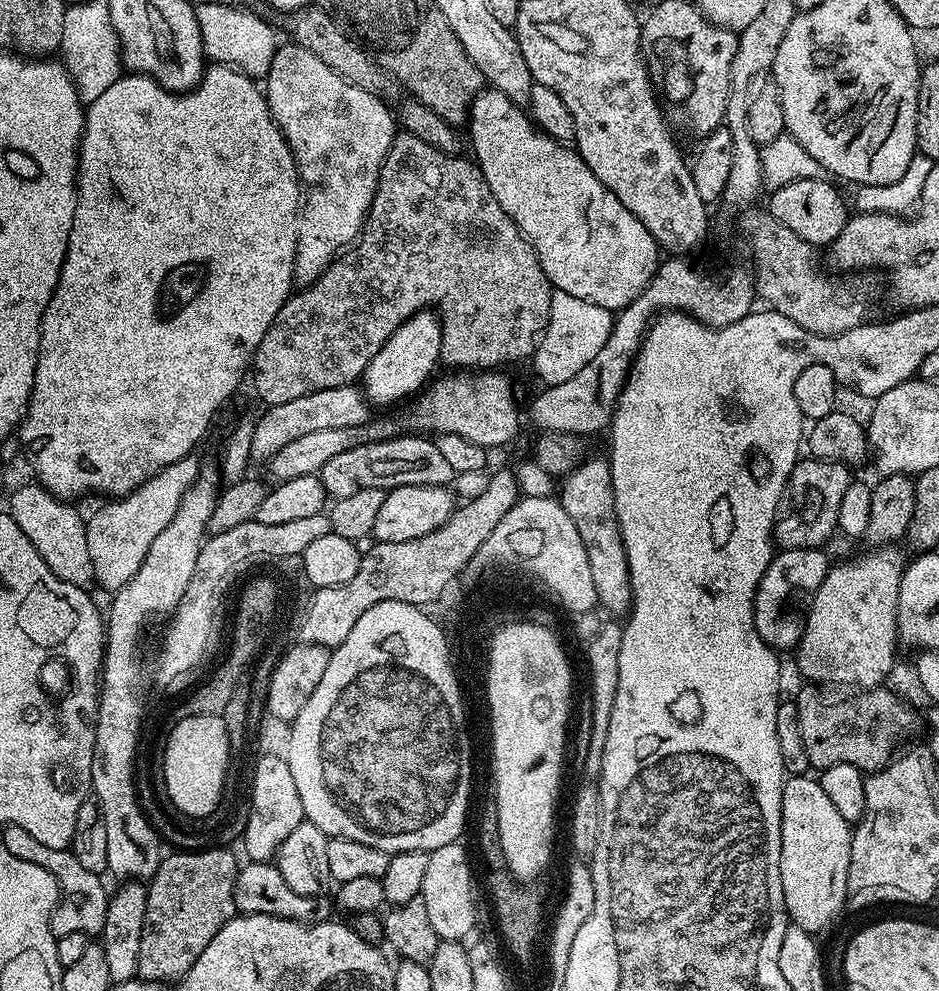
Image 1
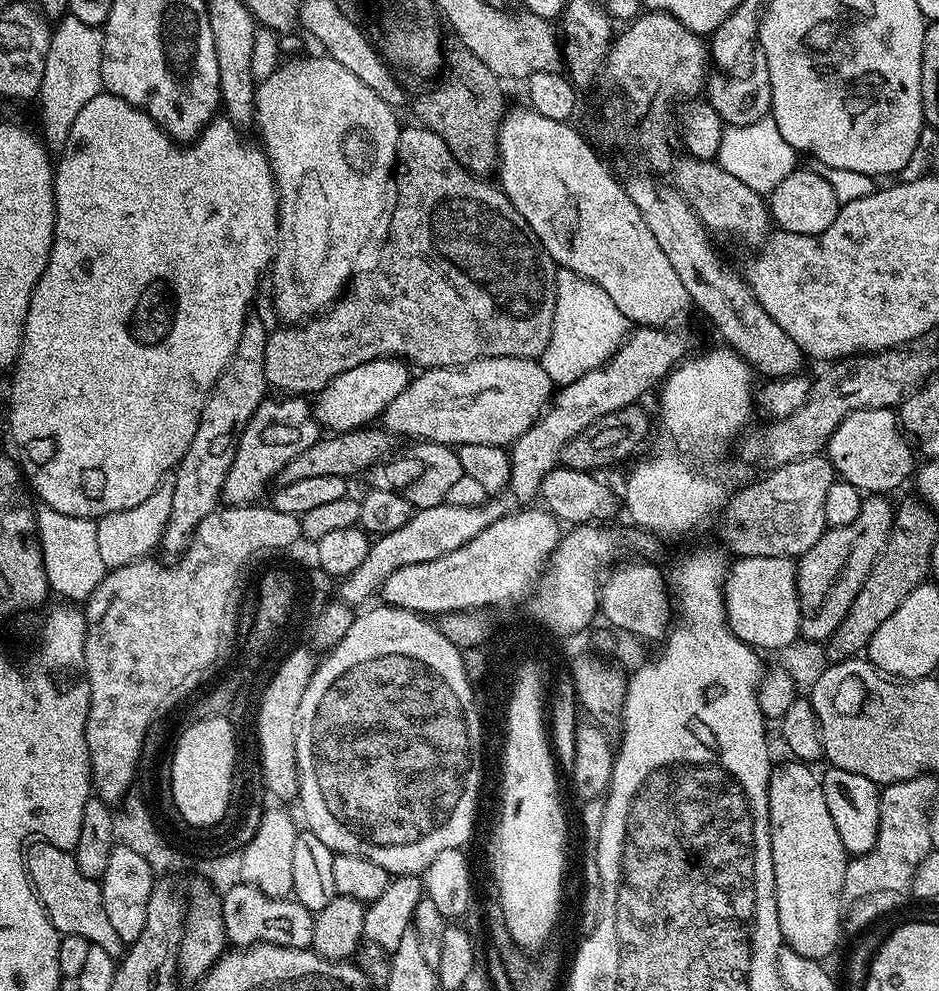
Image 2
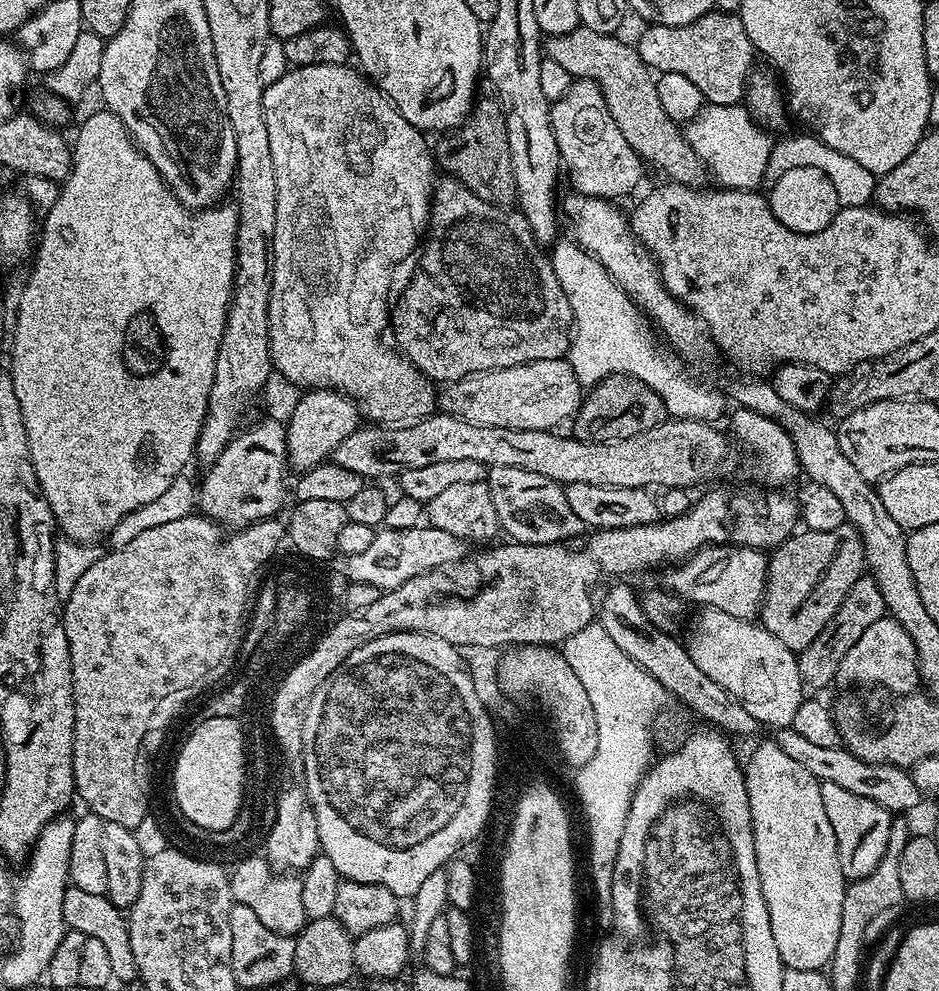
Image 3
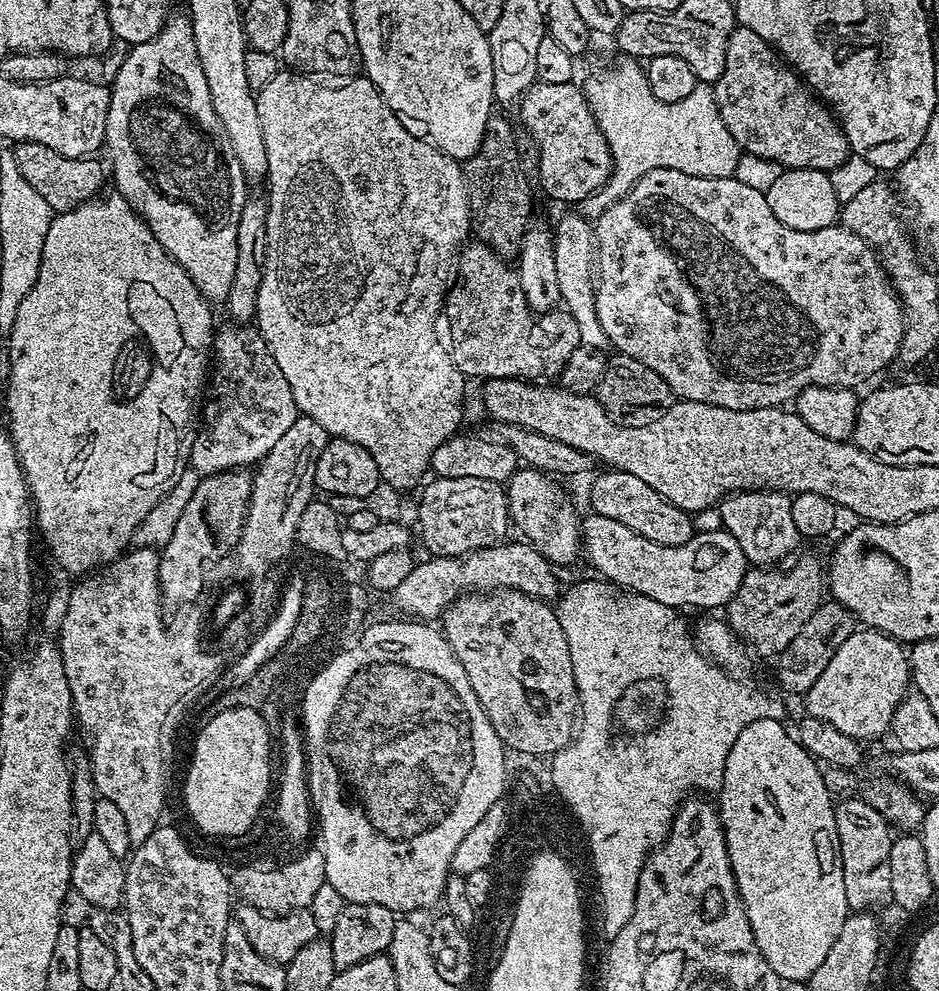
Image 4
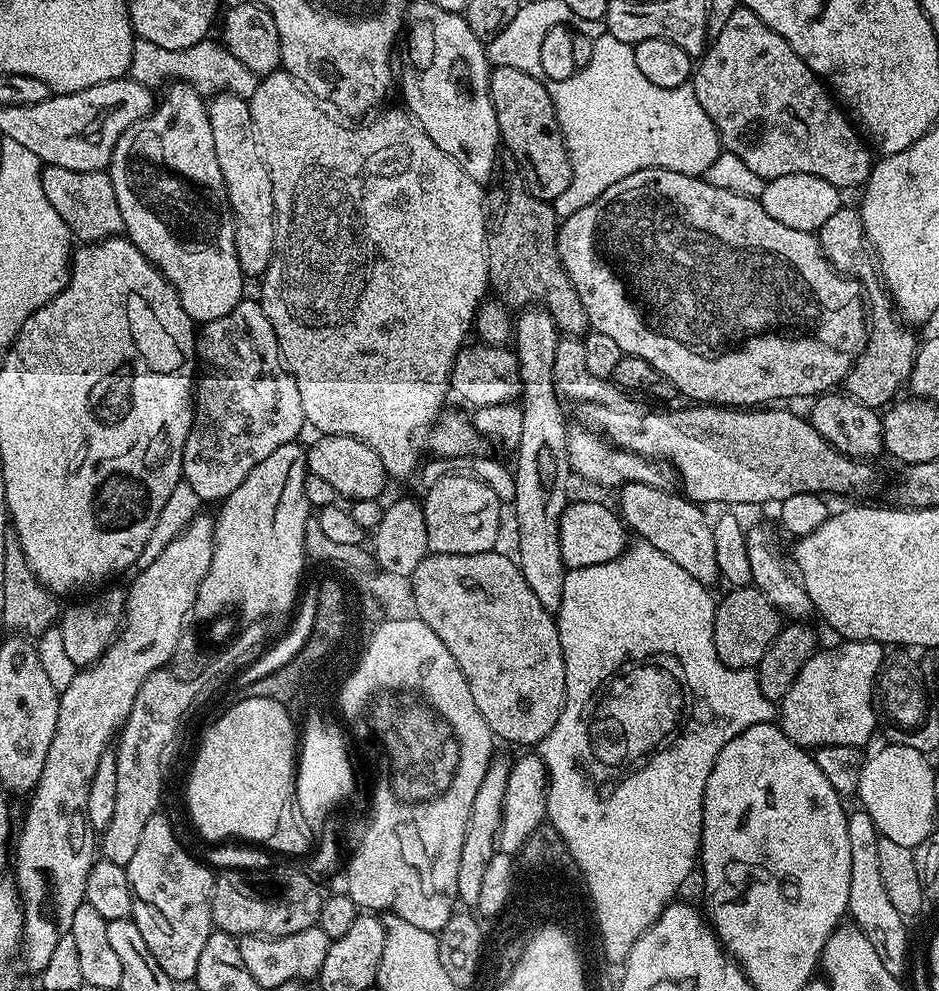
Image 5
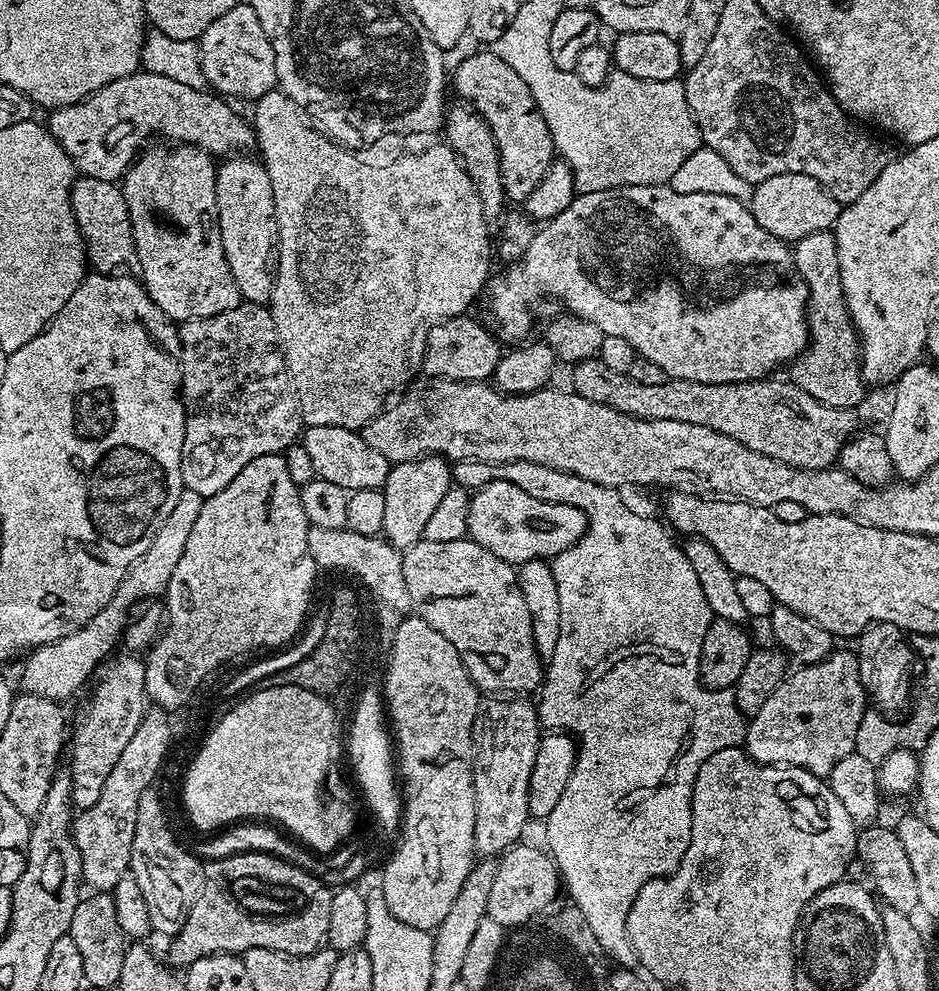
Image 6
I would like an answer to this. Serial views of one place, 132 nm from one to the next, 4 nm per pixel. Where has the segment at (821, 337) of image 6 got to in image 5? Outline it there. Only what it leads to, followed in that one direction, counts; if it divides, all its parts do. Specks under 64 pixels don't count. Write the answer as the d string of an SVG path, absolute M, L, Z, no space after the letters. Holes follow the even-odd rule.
M840 207L822 225L818 239L820 248L824 251L824 257L845 276L859 280L863 295L866 297L868 341L862 354L844 377L843 391L866 406L877 410L883 409L901 395L899 394L900 387L903 389L907 385L908 375L912 372L916 361L918 339L916 340L915 334L912 333L915 331L900 319L900 314L896 311L896 306L892 302L892 294L884 286L873 249L864 238L862 218L855 207Z

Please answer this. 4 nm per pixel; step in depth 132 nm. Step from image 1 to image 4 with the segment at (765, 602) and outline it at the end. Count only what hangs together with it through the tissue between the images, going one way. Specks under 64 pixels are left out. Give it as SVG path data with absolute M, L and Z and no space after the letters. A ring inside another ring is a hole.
M595 514L583 517L580 526L582 556L597 577L626 592L654 598L662 606L677 610L684 608L723 609L742 586L742 578L750 567L742 546L726 531L696 532L682 546L662 546L634 534L630 526L622 526L612 518Z

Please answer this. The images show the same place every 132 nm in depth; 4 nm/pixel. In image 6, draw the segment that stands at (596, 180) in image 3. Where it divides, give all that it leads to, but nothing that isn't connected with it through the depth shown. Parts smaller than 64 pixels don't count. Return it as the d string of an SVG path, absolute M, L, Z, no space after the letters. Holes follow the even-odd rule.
M491 50L472 52L456 69L451 69L450 84L456 87L465 105L471 106L490 126L500 155L502 186L509 201L523 202L534 194L538 182L557 155L550 130L530 94L530 86Z

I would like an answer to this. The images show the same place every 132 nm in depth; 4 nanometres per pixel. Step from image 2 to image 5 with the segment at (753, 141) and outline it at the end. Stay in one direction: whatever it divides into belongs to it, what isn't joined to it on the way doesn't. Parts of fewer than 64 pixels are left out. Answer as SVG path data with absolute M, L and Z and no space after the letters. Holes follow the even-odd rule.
M601 34L600 37L597 35L592 41L592 53L590 54L588 65L585 68L579 69L573 76L565 80L547 81L547 86L550 98L554 102L558 126L564 135L564 145L568 151L570 166L572 167L570 186L566 190L562 190L562 194L558 194L556 200L551 201L551 206L556 212L557 217L563 218L570 214L578 214L578 210L582 210L582 206L590 206L590 202L594 202L594 198L606 194L606 190L610 190L610 186L614 186L614 182L622 182L622 178L630 178L630 174L634 174L638 170L665 168L666 170L681 172L687 176L703 177L705 170L714 162L714 158L718 158L721 154L722 145L718 130L714 126L714 122L710 122L710 114L706 114L706 110L702 110L702 106L698 102L698 94L694 94L691 83L683 84L677 88L654 86L654 82L649 82L642 74L642 70L638 70L638 62L634 62L633 45L622 42L619 38L614 38L607 34Z

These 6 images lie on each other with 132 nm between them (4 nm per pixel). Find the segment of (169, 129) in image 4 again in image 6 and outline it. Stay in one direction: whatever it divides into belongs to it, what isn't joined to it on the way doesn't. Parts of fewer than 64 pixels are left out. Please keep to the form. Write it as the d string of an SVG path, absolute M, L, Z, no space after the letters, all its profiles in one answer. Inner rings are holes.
M164 146L168 148L152 148L141 151L128 172L124 175L122 187L126 198L126 210L130 214L130 226L134 230L134 242L138 250L138 276L152 300L174 322L210 318L214 314L226 314L226 310L234 310L242 302L238 286L234 282L234 274L230 274L230 266L226 262L226 254L222 250L222 234L218 230L218 202L216 201L217 161L207 152L195 146Z

